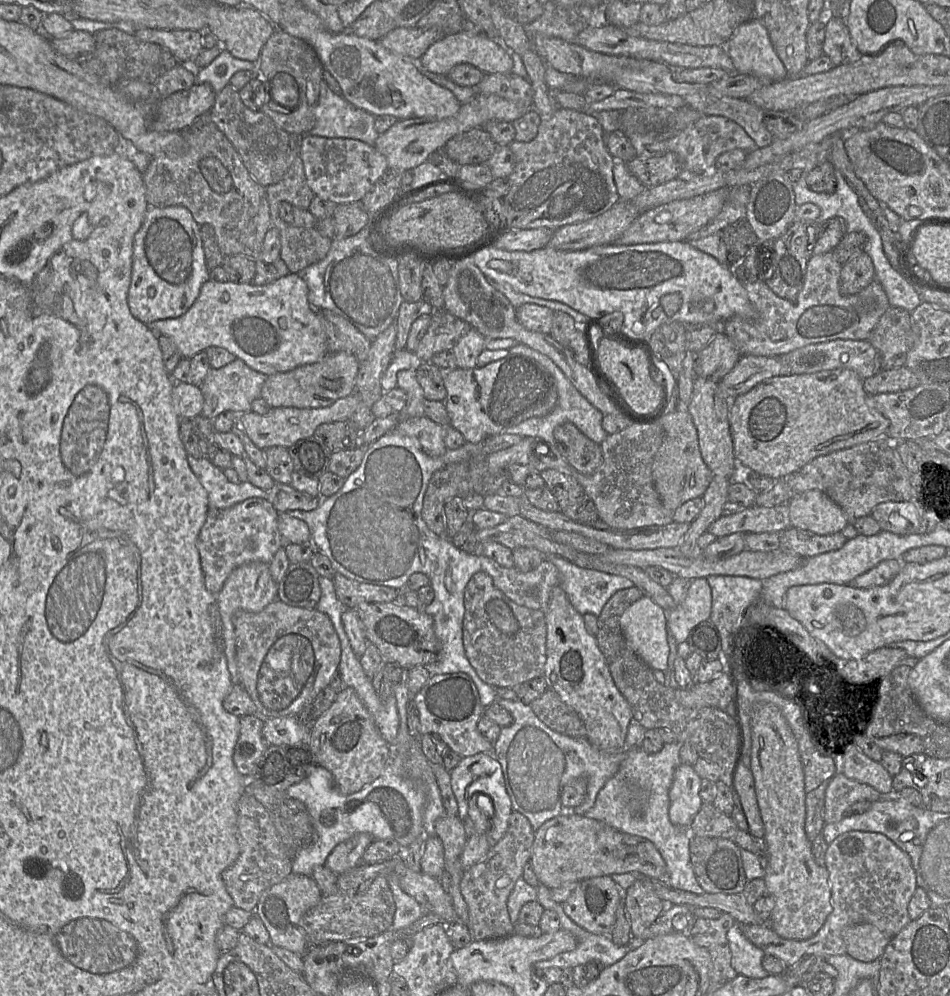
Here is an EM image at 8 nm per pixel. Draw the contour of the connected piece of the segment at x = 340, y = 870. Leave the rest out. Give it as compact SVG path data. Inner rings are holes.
M359 833L338 844L328 856L325 866L336 875L343 874L360 863L362 856L374 838L366 833Z

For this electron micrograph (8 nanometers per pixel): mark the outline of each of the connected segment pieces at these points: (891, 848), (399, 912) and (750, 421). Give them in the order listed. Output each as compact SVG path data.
M857 830L839 835L826 850L824 867L829 873L832 911L813 937L789 940L777 935L768 923L738 923L741 932L752 944L763 950L765 955L779 958L786 968L793 966L803 956L827 958L845 955L842 931L848 926L872 924L893 938L912 921L908 905L917 888L912 860L909 854L885 835Z
M395 872L389 873L387 880L396 906L391 929L403 930L420 919L426 911L413 897L402 890Z
M845 368L766 379L730 402L729 422L739 472L754 471L773 480L786 477L818 456L885 437L889 427L889 420L872 405L863 380Z

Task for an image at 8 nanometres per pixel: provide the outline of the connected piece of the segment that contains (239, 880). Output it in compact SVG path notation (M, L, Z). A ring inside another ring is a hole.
M242 794L237 814L240 853L237 860L223 871L222 879L233 899L233 906L254 913L261 894L292 873L292 860L267 809L252 794Z

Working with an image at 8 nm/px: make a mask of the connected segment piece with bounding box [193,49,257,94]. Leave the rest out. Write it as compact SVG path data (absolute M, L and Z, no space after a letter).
M223 49L220 54L207 66L193 71L195 84L209 83L218 94L230 78L238 71L248 70L256 73L257 63L235 58Z

